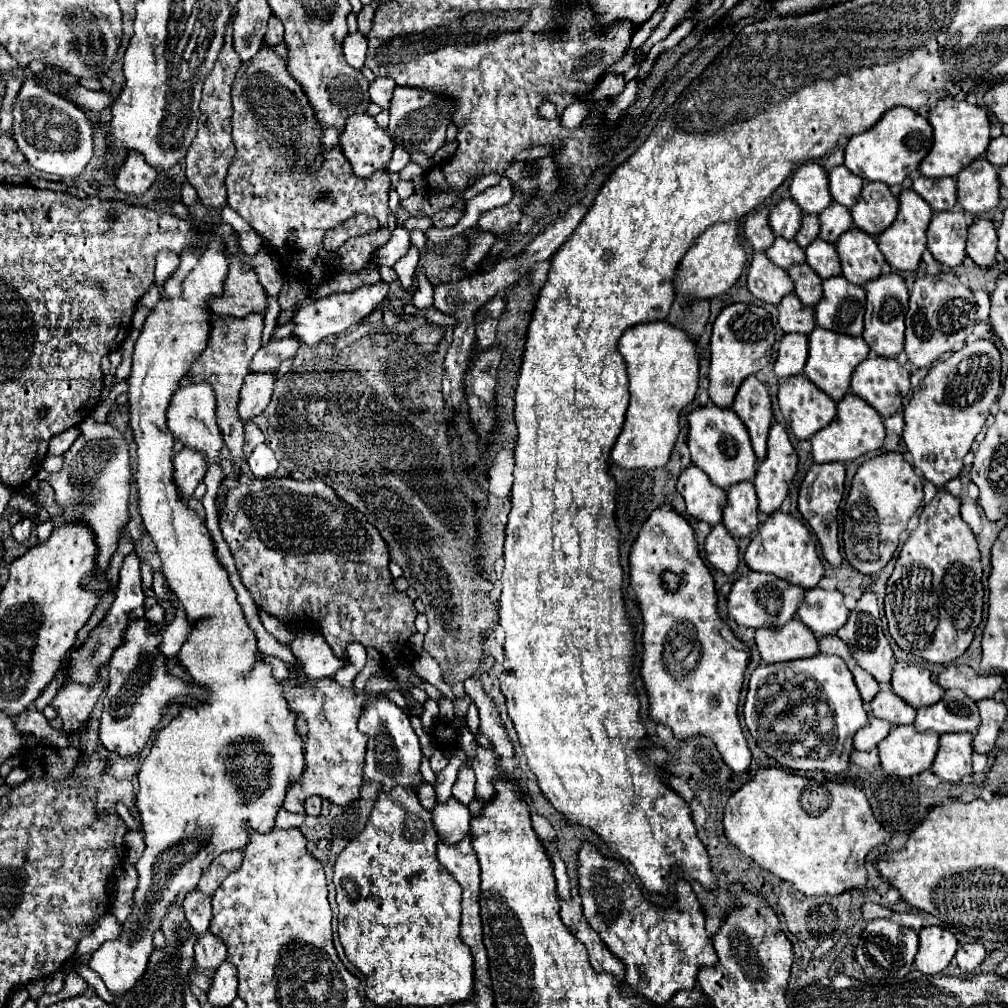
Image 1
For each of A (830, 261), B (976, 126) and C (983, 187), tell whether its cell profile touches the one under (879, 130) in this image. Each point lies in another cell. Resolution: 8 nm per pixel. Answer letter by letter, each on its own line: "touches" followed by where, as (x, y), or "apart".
A: apart
B: touches (931, 141)
C: apart

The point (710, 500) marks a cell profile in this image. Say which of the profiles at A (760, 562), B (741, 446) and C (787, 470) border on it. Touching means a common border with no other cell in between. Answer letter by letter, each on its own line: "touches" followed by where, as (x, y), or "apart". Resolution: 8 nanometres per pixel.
A: apart
B: touches (709, 477)
C: apart

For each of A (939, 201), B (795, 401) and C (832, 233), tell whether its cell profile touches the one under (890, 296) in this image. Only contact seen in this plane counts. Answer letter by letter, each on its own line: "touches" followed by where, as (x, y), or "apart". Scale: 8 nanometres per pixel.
A: apart
B: apart
C: apart

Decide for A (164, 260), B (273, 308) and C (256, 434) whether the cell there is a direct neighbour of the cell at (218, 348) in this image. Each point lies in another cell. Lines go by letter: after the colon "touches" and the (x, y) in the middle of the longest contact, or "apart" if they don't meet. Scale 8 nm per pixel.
A: apart
B: touches (263, 329)
C: touches (244, 440)

